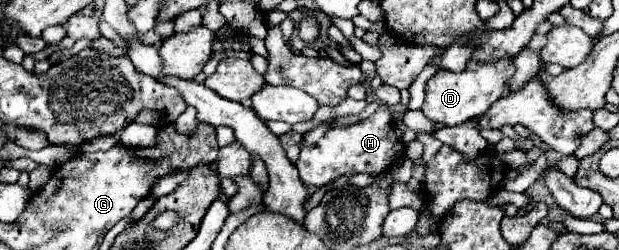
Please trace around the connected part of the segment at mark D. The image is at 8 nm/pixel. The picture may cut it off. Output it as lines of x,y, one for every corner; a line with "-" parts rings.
500,57
496,61
468,61
466,69
456,73
456,71
440,71
436,73
428,83
426,83
426,101
422,105
422,113
430,119
430,121
438,121
444,123
448,127
460,125
464,121
476,119
482,113
486,113
486,109
500,97
504,97
508,91
508,81
514,75
516,67
514,67
514,59
512,57

